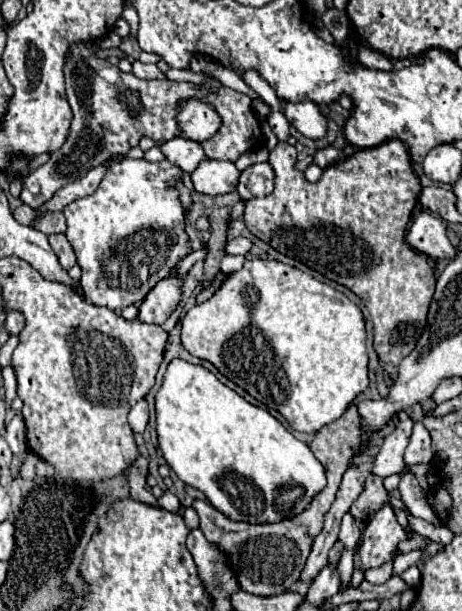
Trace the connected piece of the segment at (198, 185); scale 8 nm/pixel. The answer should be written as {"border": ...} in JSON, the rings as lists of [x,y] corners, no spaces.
{"border":[[[206,158],[194,172],[192,182],[196,192],[206,196],[222,196],[238,186],[240,170],[232,162]]]}

